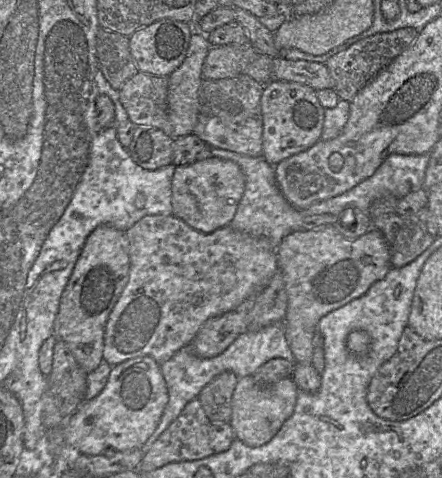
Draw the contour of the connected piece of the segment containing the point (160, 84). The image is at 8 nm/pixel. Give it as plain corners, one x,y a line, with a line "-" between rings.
137,72
119,91
119,101
136,126
162,130
167,120
168,77

